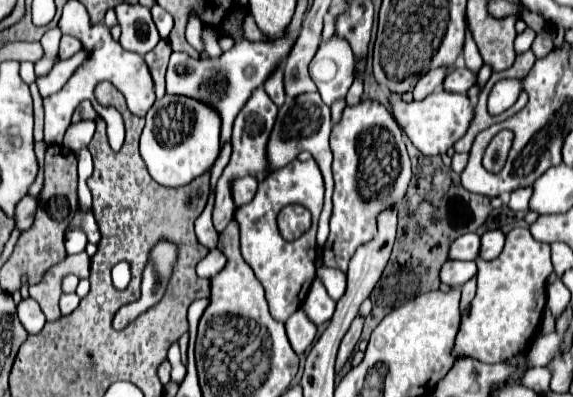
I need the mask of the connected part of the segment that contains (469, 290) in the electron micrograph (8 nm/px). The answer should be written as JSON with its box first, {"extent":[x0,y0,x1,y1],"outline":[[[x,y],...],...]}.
{"extent":[460,278,475,314],"outline":[[[475,278],[471,282],[467,282],[461,290],[461,299],[460,299],[460,312],[461,314],[465,311],[465,308],[469,306],[469,302],[473,300],[475,296]]]}

